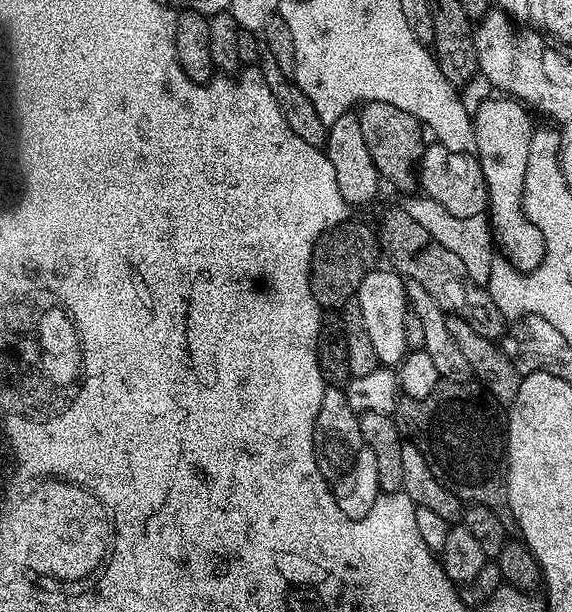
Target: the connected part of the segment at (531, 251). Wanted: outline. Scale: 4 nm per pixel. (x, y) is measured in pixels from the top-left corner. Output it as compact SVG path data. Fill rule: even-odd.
M491 96L479 110L472 116L474 120L474 135L476 136L475 155L484 172L486 187L489 192L488 219L491 231L497 245L506 252L505 257L511 262L515 269L523 273L530 273L543 262L546 255L546 245L543 234L531 221L526 219L523 212L523 188L524 176L527 175L528 152L531 151L531 136L534 124L530 120L530 113L520 102L506 96Z

